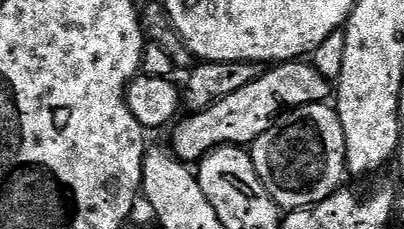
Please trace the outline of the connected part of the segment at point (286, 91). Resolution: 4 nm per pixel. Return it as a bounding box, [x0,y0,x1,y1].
[171,60,330,162]

